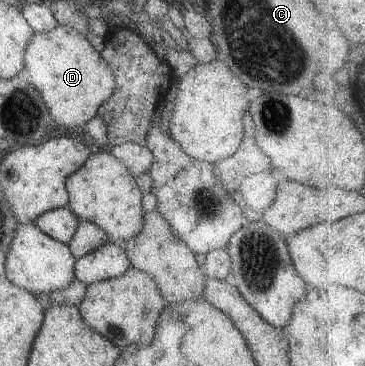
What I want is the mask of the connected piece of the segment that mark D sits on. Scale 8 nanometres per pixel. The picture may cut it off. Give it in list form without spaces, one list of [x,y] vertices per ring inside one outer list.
[[[57,25],[47,32],[33,32],[24,48],[24,73],[30,86],[40,92],[52,124],[80,127],[97,116],[98,108],[114,91],[114,76],[85,36],[74,28]]]

